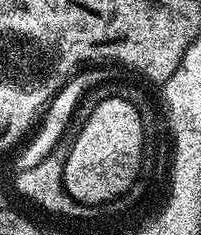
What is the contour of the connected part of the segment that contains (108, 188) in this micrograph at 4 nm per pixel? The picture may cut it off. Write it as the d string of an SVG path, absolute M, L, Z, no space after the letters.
M110 94L92 111L67 157L63 182L67 193L79 203L95 206L124 197L142 175L141 158L146 155L143 144L143 123L139 111L116 94Z

